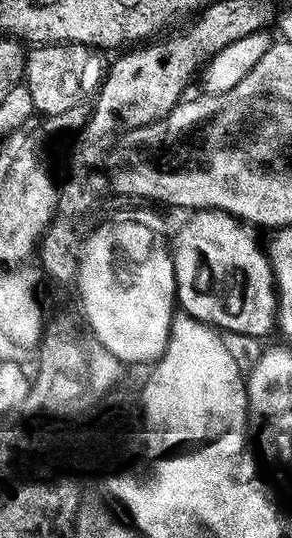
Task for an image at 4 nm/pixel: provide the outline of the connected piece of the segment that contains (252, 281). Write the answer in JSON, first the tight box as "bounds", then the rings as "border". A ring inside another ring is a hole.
{"bounds":[170,210,276,338],"border":[[[198,210],[187,216],[188,223],[170,242],[179,309],[209,324],[221,322],[232,334],[260,338],[270,333],[274,330],[276,288],[262,242],[260,246],[256,239],[257,227],[221,210]],[[196,278],[200,282],[212,282],[216,302],[205,306],[200,303]]]}

